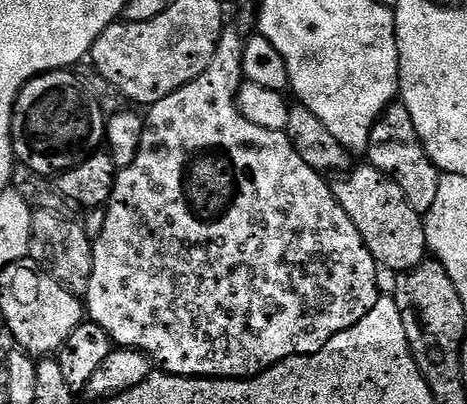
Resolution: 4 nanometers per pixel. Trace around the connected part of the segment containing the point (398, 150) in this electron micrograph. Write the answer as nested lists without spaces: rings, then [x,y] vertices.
[[[391,104],[370,129],[370,146],[365,157],[369,165],[384,172],[396,184],[400,184],[400,192],[404,192],[404,200],[412,204],[417,214],[426,215],[435,203],[439,191],[442,174],[428,156],[420,136],[416,132],[416,124],[412,124],[412,116],[408,116],[408,108],[400,104]]]

